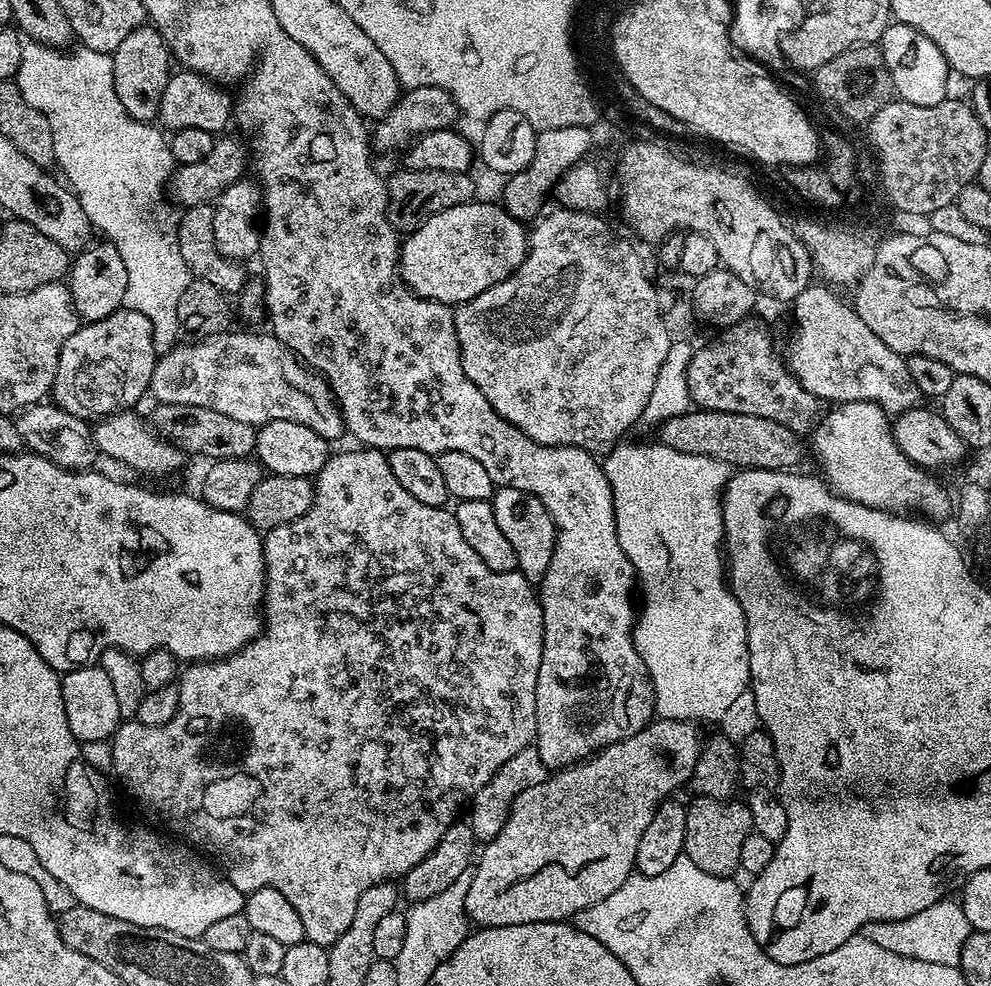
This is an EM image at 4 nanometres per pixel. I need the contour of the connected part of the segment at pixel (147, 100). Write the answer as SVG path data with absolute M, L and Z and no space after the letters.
M141 26L135 28L130 34L126 34L126 38L111 53L112 65L114 66L114 74L112 81L114 82L114 90L116 91L116 104L132 119L132 122L152 122L160 115L160 103L162 102L162 94L166 90L166 82L170 75L168 69L168 56L170 60L170 50L162 46L164 40L149 26Z

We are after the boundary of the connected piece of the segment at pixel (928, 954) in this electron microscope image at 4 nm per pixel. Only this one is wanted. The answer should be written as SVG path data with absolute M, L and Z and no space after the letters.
M945 898L936 904L926 906L926 910L918 910L918 914L905 920L870 922L863 928L862 934L870 938L870 942L878 942L878 946L894 950L894 954L902 954L906 958L959 965L962 950L973 931L970 922L966 922L963 903L956 901L955 904L951 898Z

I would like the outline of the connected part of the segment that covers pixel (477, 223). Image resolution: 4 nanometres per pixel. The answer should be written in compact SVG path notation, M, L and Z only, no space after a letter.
M473 202L442 210L442 214L434 214L434 218L427 220L422 227L407 233L400 245L400 262L406 273L406 283L416 295L423 296L425 300L436 300L440 304L459 306L465 300L472 300L482 294L492 284L512 275L522 266L527 253L528 232L521 221L505 212L499 203Z

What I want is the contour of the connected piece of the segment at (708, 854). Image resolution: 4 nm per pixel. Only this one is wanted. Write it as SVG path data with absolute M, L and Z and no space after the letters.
M696 796L693 801L687 805L684 855L698 866L698 870L706 870L706 874L731 877L732 871L740 868L738 854L742 850L742 841L754 830L747 803L735 804L732 798L715 800L705 796Z

